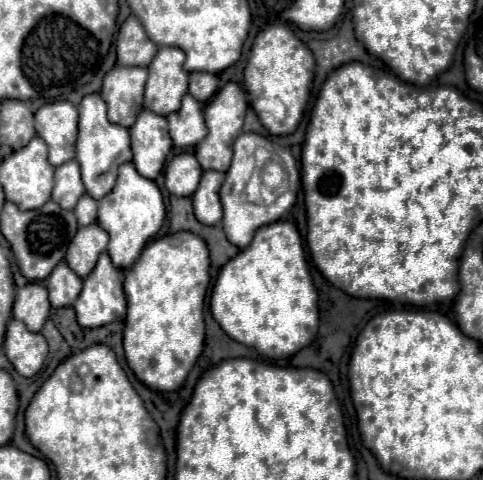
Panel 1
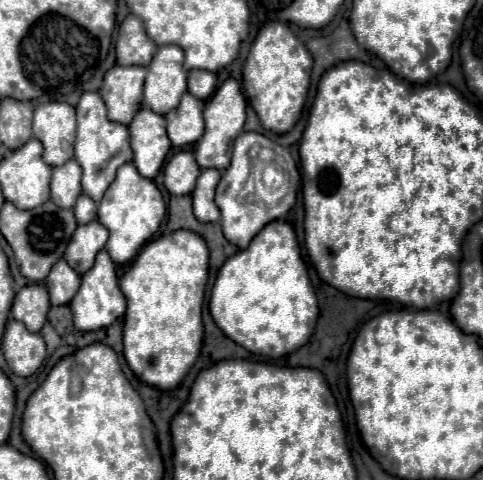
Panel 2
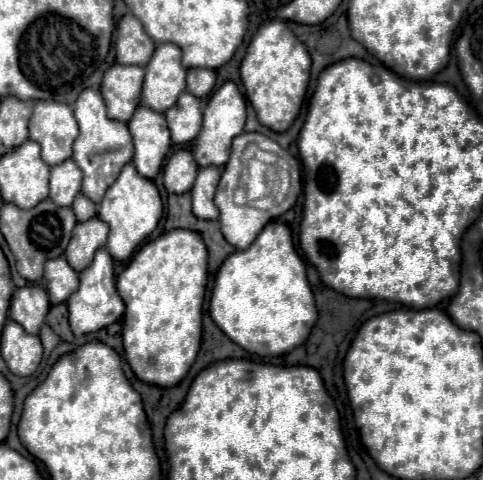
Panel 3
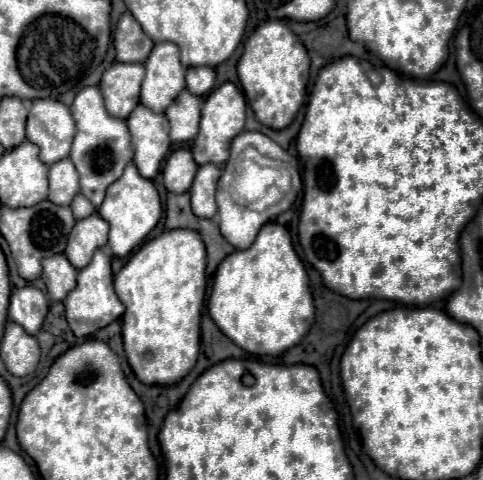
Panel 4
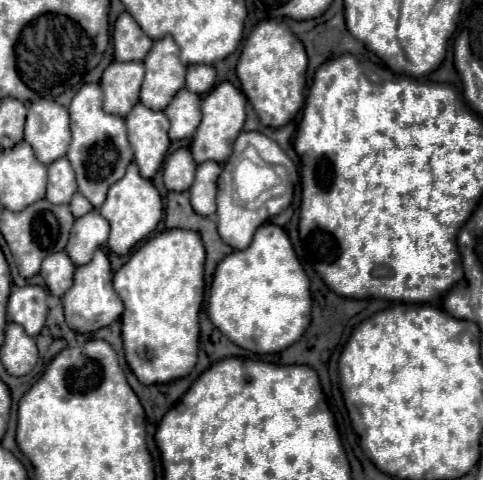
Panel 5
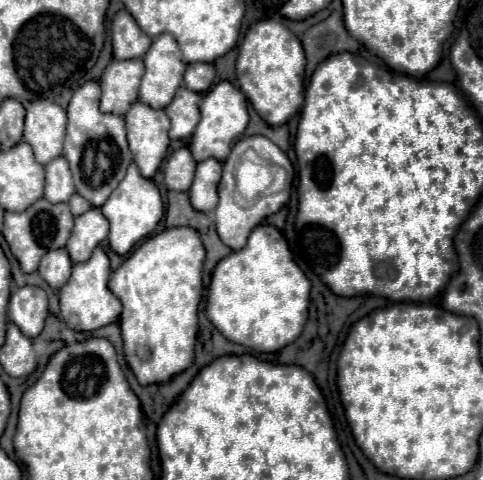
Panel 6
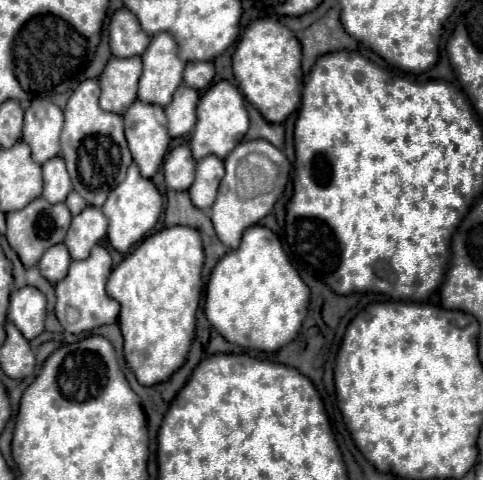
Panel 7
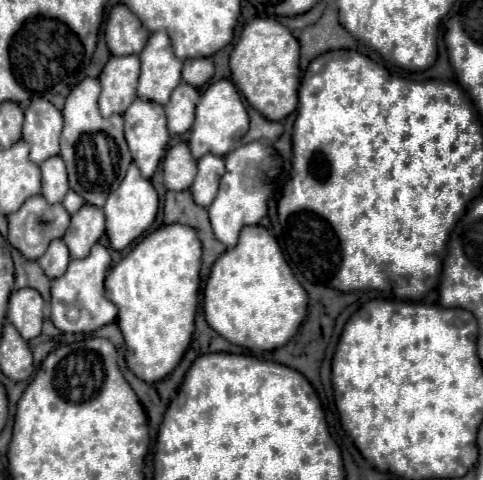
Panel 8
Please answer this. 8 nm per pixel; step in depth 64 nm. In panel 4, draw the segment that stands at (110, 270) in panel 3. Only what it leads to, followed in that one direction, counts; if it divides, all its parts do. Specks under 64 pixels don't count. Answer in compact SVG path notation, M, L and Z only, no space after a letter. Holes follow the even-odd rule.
M96 250L92 262L86 268L78 270L76 288L72 292L68 292L64 306L66 306L68 326L72 328L72 332L76 336L88 336L88 334L112 324L114 320L118 320L124 314L124 304L120 302L120 298L116 296L114 286L112 286L110 256L106 250Z

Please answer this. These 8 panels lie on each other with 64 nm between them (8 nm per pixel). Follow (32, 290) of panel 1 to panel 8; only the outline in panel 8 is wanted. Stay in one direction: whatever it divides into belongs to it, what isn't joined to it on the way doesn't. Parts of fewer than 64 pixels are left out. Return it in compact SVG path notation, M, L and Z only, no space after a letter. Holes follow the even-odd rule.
M22 288L10 294L10 304L6 312L8 322L16 326L24 340L32 340L40 334L44 322L44 300L32 288Z

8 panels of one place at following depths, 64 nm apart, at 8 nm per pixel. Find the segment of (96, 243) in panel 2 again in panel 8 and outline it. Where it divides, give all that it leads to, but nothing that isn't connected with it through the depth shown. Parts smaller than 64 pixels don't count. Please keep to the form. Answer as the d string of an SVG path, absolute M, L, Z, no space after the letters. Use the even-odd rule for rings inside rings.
M84 204L70 220L70 226L64 234L72 258L88 256L90 248L104 234L104 212L92 204Z

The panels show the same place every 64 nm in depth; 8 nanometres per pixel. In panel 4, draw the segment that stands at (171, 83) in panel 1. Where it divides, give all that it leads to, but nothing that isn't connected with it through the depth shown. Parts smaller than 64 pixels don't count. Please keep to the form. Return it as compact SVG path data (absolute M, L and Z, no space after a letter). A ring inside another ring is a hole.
M174 42L154 44L144 66L146 78L142 82L140 102L154 112L164 112L186 88L186 68L180 64L178 46Z

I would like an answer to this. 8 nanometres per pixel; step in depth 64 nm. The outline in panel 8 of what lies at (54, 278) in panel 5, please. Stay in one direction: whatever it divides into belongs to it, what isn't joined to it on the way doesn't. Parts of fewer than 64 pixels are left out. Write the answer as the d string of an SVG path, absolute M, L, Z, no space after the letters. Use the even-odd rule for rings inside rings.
M62 238L52 240L48 250L38 258L38 264L42 266L42 270L48 278L62 276L66 272L68 262L70 262L70 254L68 254L68 248L66 248Z

